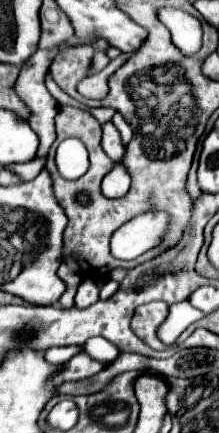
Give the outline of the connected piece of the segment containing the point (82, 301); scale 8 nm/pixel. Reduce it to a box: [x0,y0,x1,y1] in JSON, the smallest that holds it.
[75,277,99,307]

